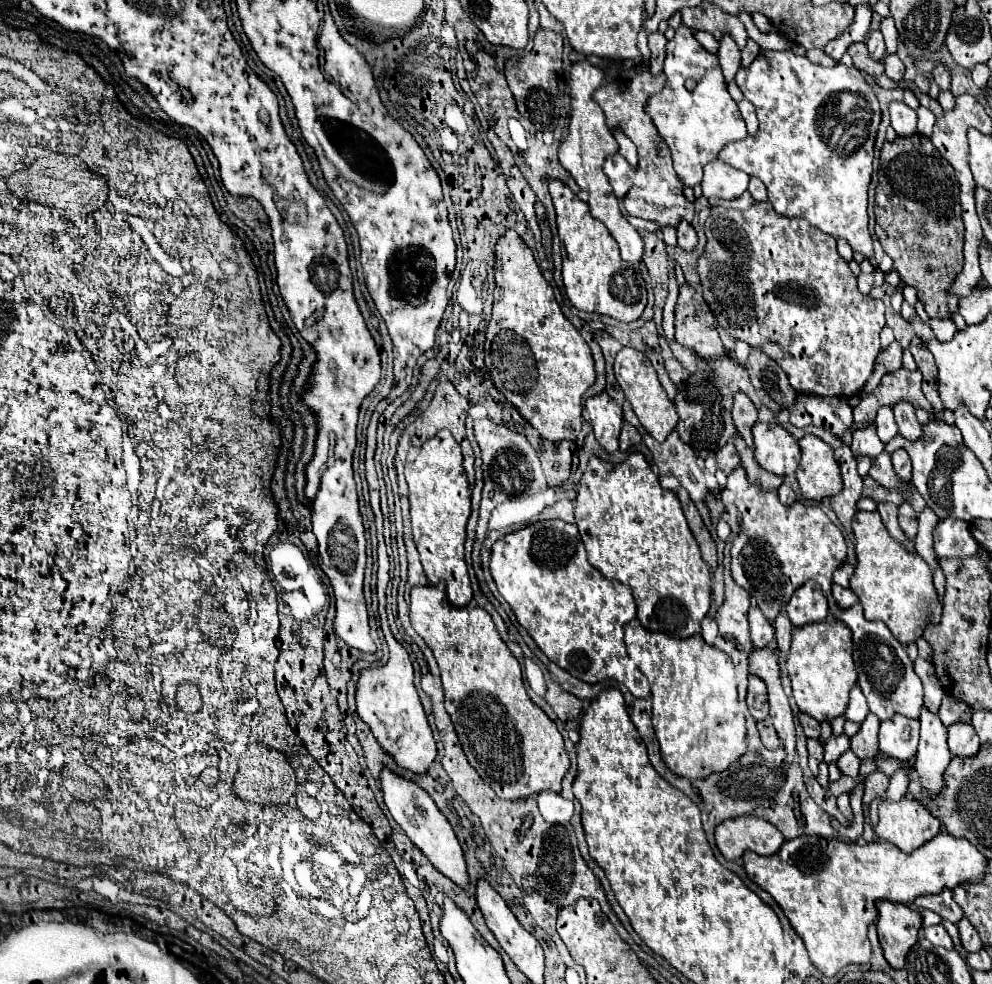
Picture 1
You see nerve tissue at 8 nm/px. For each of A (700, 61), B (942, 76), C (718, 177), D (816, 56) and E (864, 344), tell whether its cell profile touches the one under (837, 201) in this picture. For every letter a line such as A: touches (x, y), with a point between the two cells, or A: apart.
A: touches (730, 142)
B: apart
C: touches (733, 166)
D: touches (820, 64)
E: touches (801, 217)

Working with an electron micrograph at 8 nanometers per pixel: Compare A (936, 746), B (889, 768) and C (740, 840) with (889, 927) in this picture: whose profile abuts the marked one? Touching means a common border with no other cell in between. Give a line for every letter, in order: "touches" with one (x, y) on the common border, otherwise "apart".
A: apart
B: apart
C: apart

